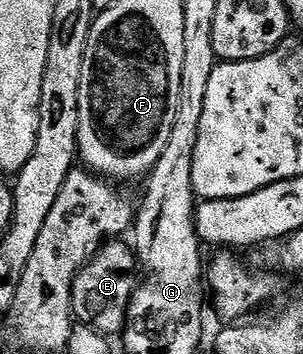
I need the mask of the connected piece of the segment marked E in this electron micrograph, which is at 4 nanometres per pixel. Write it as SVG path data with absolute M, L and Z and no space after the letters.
M109 240L92 255L92 259L85 264L76 274L76 279L72 285L72 316L79 325L88 326L92 330L97 330L99 334L105 336L119 335L124 329L124 321L128 318L128 305L132 299L132 294L138 285L138 259L133 247L124 243L124 240Z

